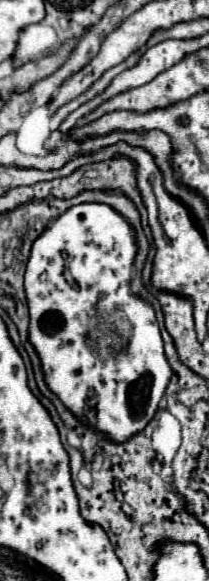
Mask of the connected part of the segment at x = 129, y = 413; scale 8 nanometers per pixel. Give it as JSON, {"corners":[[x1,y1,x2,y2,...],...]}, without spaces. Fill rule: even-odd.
{"corners":[[79,204,53,220,49,228,35,240,25,272,29,342,39,354,49,390,57,394,57,398,83,426,103,432,119,444,123,440,131,440,135,432,141,432,153,420,171,378,171,368,163,354,163,340,155,312,129,288,135,254,135,232,121,214,117,214,107,204],[111,324,117,332,115,350,111,336,113,330,109,330,113,328],[95,326,101,328,101,348,95,340,89,338,89,330]]}

